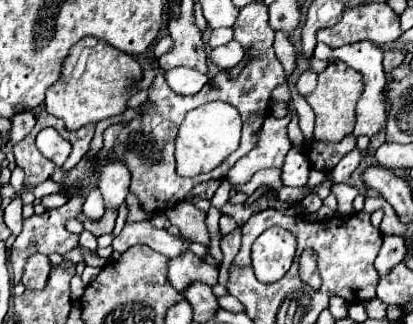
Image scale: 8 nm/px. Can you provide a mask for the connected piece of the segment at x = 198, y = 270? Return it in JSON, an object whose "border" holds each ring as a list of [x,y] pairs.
{"border":[[[191,251],[183,253],[177,259],[169,259],[169,281],[179,293],[183,293],[189,285],[193,285],[197,281],[205,283],[209,287],[215,287],[217,275],[219,275],[217,267],[205,263]]]}

